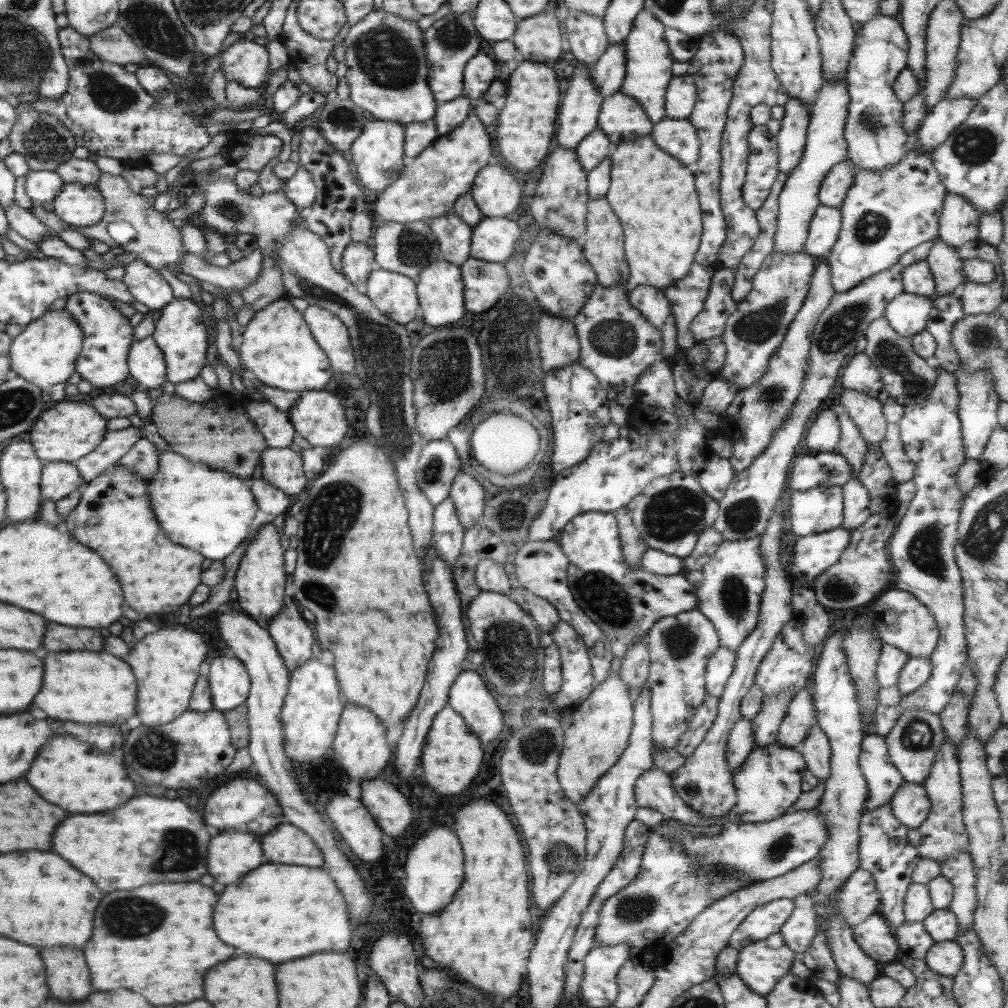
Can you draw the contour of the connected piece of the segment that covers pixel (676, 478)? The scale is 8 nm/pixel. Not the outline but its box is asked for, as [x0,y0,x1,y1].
[626,470,720,560]

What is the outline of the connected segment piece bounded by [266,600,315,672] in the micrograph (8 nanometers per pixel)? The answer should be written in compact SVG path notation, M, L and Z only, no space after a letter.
M287 601L284 608L266 624L266 628L289 672L313 658L314 632L295 602Z

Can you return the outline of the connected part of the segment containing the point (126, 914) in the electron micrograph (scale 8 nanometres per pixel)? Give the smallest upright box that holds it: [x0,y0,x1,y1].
[84,882,236,1004]

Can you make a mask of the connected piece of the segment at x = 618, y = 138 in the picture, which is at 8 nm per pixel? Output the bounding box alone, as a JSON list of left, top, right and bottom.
[598,91,653,143]

